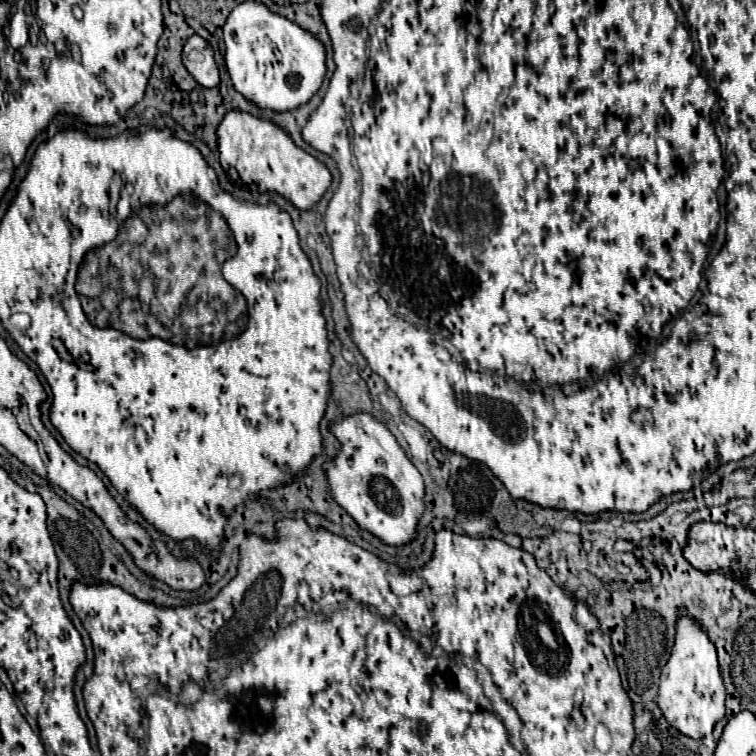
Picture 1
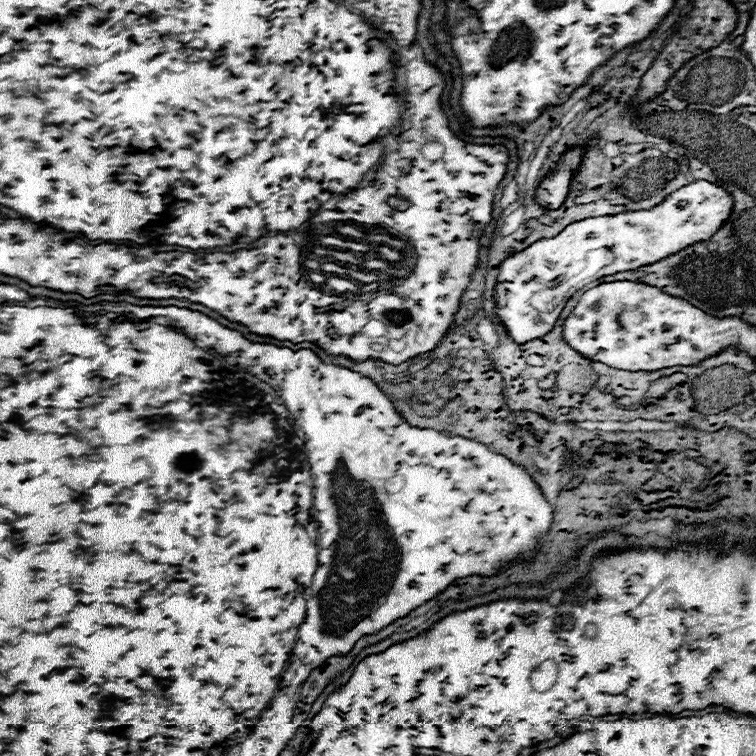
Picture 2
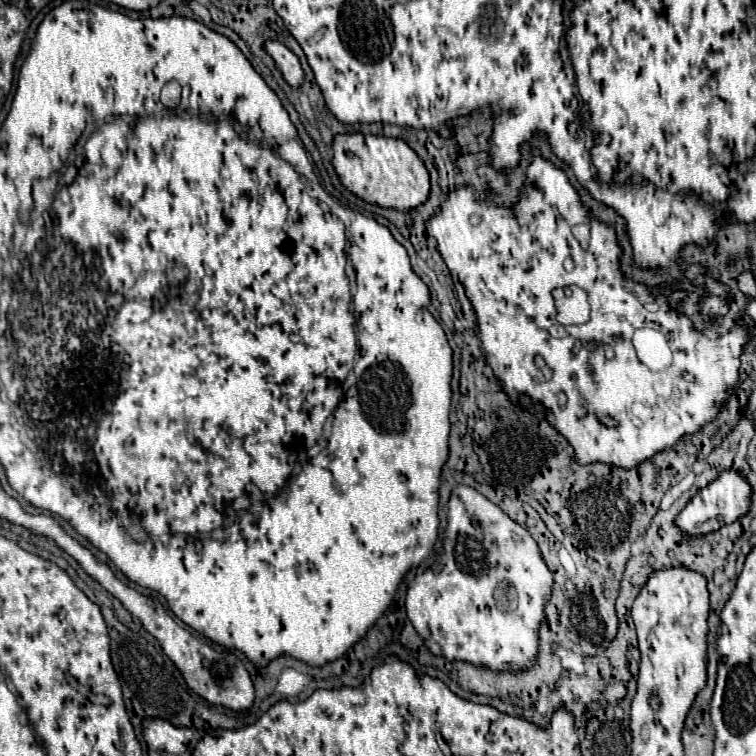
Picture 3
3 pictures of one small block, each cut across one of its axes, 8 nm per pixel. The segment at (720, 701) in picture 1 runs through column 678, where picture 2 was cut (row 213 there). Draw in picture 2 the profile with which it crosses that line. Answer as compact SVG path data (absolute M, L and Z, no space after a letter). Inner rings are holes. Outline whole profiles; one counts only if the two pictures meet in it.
M698 180L672 192L664 202L650 210L620 212L614 216L574 222L558 236L542 238L500 264L500 274L494 286L496 316L516 344L542 338L554 328L566 298L572 296L578 286L586 286L596 278L616 272L654 264L692 244L710 240L710 236L714 236L714 232L730 218L732 208L734 198L722 186ZM560 286L564 292L560 290L562 296L556 298L554 294Z

